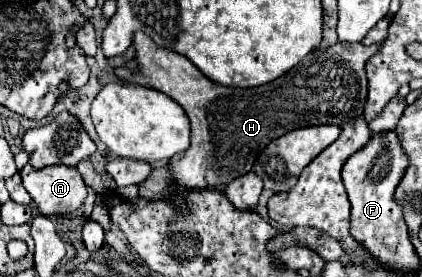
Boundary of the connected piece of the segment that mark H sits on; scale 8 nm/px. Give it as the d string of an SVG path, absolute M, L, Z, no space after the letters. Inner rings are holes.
M144 34L134 36L134 46L136 46L136 60L140 64L140 72L132 74L126 68L118 68L116 74L118 78L132 78L136 84L144 84L148 88L156 88L164 94L168 94L172 100L176 100L188 114L190 124L192 124L192 144L188 150L182 154L174 154L168 162L168 170L172 174L172 192L170 192L170 204L178 210L180 216L188 214L188 202L184 200L184 192L192 190L224 190L224 184L230 184L234 178L244 176L246 172L252 170L252 164L256 156L268 146L274 138L284 136L286 132L292 132L296 128L304 126L318 126L318 124L344 124L354 120L356 116L362 114L364 102L366 102L366 72L364 64L378 52L382 44L372 44L372 46L362 46L362 44L350 44L350 42L338 42L330 50L314 50L310 52L298 66L294 66L290 72L284 76L276 78L274 82L268 82L264 86L256 88L232 88L232 86L222 86L206 78L202 72L196 70L196 66L182 54L176 54L172 50L154 46L150 38Z

